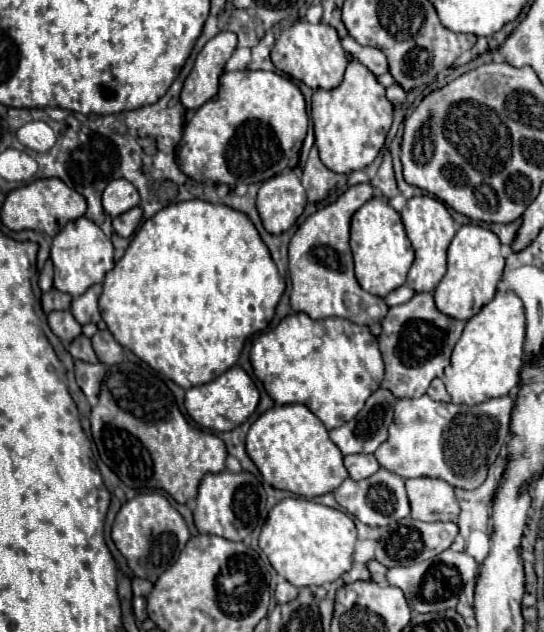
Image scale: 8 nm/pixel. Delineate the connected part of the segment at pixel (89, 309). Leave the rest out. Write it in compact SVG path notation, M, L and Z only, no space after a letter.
M93 284L93 286L87 288L85 294L73 298L73 302L71 302L71 312L73 312L73 316L75 316L75 320L77 320L79 324L87 324L87 322L97 324L97 322L101 320L99 308L97 308L99 294L101 294L101 284Z

